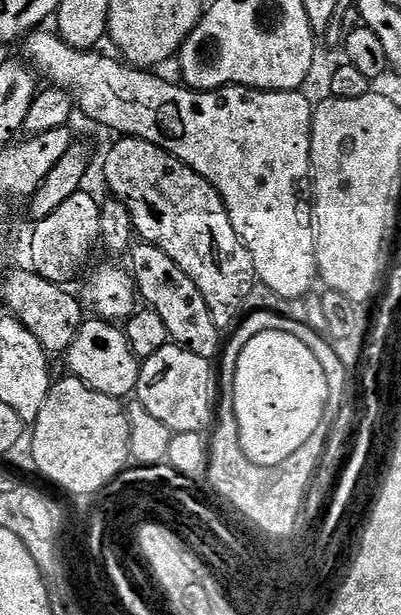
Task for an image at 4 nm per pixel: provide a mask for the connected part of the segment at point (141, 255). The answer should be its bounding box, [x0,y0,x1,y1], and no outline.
[131,241,222,359]

